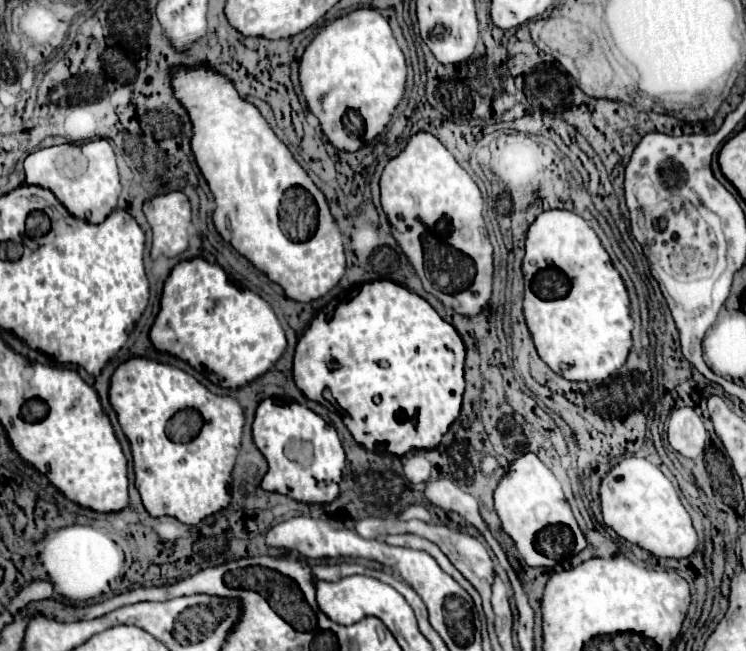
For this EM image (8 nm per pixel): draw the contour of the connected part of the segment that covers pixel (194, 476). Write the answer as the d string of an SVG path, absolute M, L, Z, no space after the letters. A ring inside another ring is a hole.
M133 357L117 367L117 371L111 377L109 399L131 443L133 465L135 465L135 487L141 493L145 509L153 517L171 515L181 523L195 525L201 519L227 507L231 473L233 473L235 457L241 447L241 433L243 433L243 421L245 421L243 407L239 405L237 399L229 395L215 395L189 373L173 365L153 361L149 357ZM181 409L197 409L203 415L203 429L189 443L173 443L171 439L167 439L167 433L165 433L167 421Z

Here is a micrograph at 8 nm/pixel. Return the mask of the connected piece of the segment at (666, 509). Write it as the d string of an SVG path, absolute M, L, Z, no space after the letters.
M629 457L617 463L601 481L599 487L601 513L605 525L609 525L619 537L657 557L691 557L697 549L697 533L691 525L691 517L681 505L673 483L661 473L659 467L647 459Z

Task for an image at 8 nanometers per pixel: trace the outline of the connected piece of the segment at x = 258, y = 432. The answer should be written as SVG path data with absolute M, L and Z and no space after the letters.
M279 397L263 399L257 407L253 439L257 449L269 461L269 471L261 481L265 491L283 493L303 503L329 503L337 497L345 467L345 451L337 429L309 407Z

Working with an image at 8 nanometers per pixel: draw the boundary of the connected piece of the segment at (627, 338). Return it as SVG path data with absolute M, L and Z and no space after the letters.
M549 209L529 225L523 257L523 313L539 357L569 381L599 381L617 371L631 349L629 297L621 275L615 271L607 251L589 223L575 211Z

